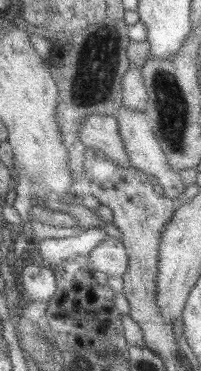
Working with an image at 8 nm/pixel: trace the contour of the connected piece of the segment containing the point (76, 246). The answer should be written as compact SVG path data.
M86 229L78 235L60 239L43 239L38 242L38 252L44 262L44 266L57 268L64 260L72 260L72 257L85 259L90 249L104 239L106 234L102 229Z

